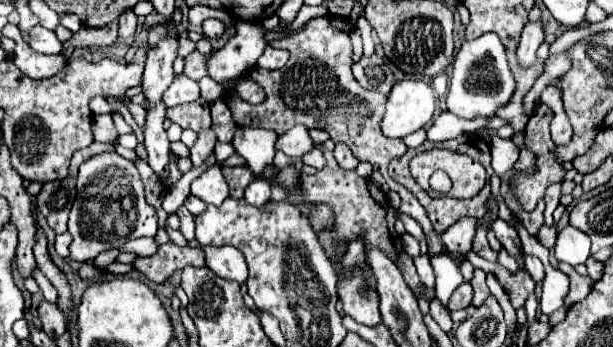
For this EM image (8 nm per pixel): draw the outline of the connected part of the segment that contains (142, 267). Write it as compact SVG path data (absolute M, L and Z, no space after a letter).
M168 241L166 245L160 245L154 257L138 257L134 261L134 267L150 281L156 281L156 283L166 281L174 271L184 269L186 265L202 267L204 253L194 247L178 247L172 241Z

